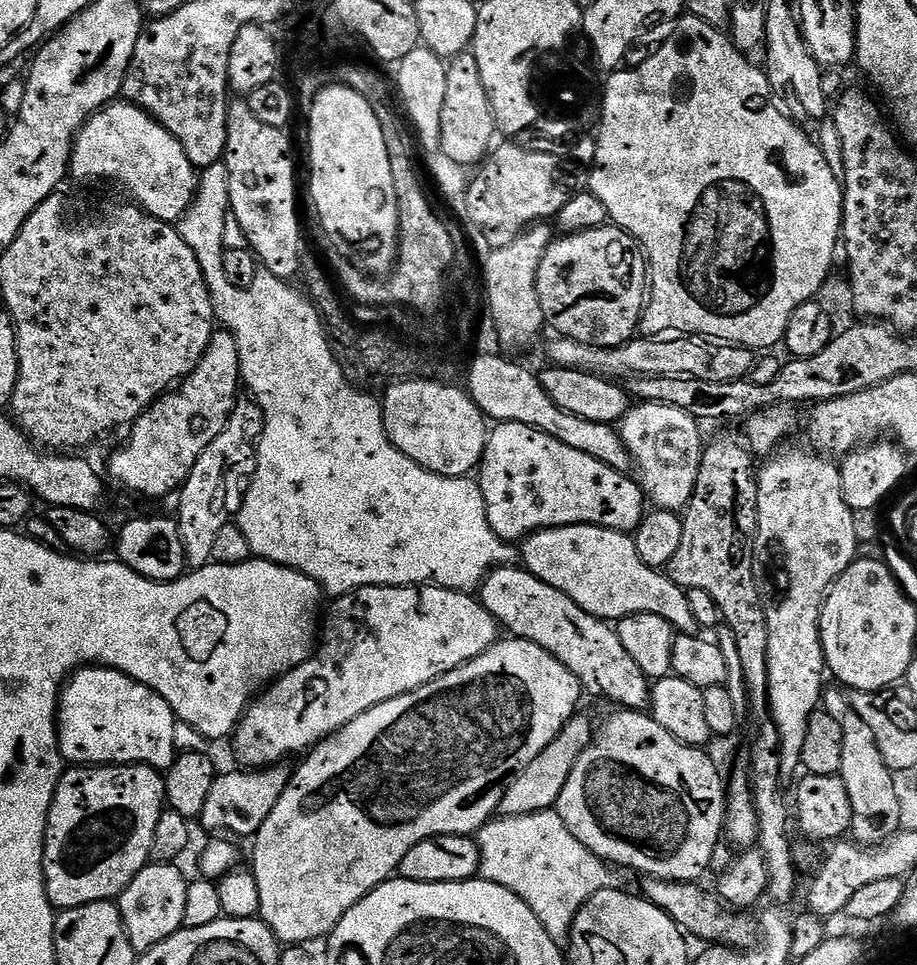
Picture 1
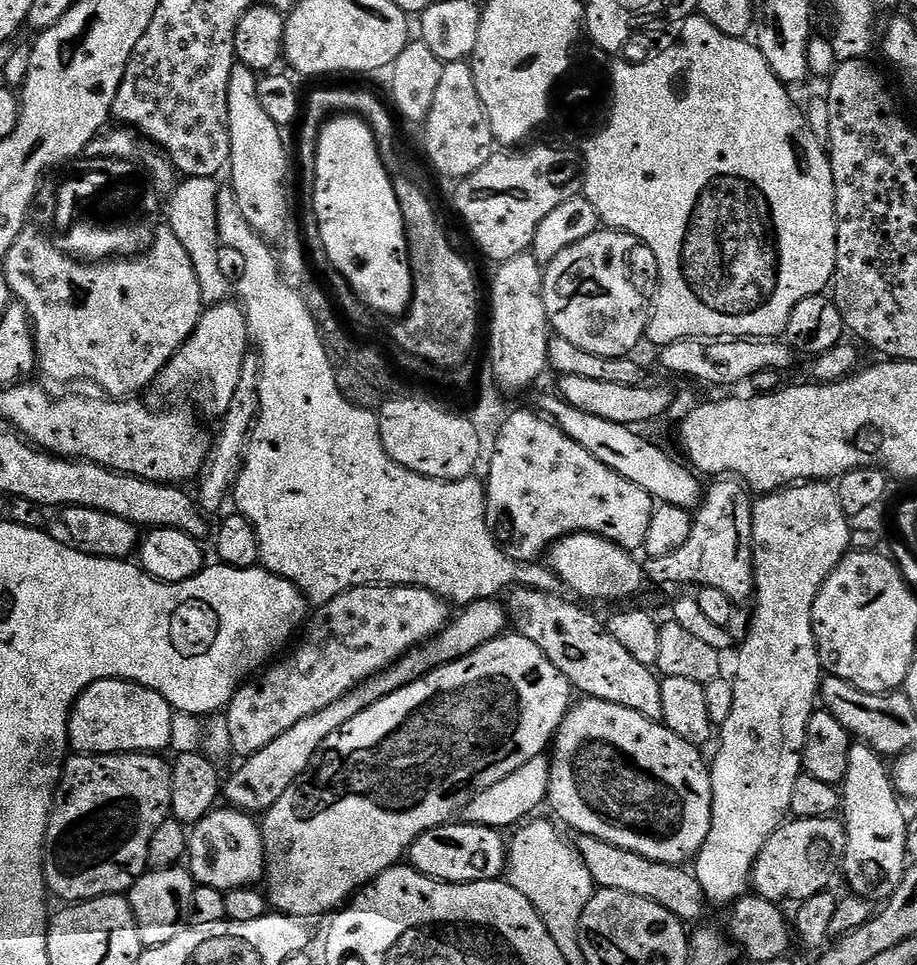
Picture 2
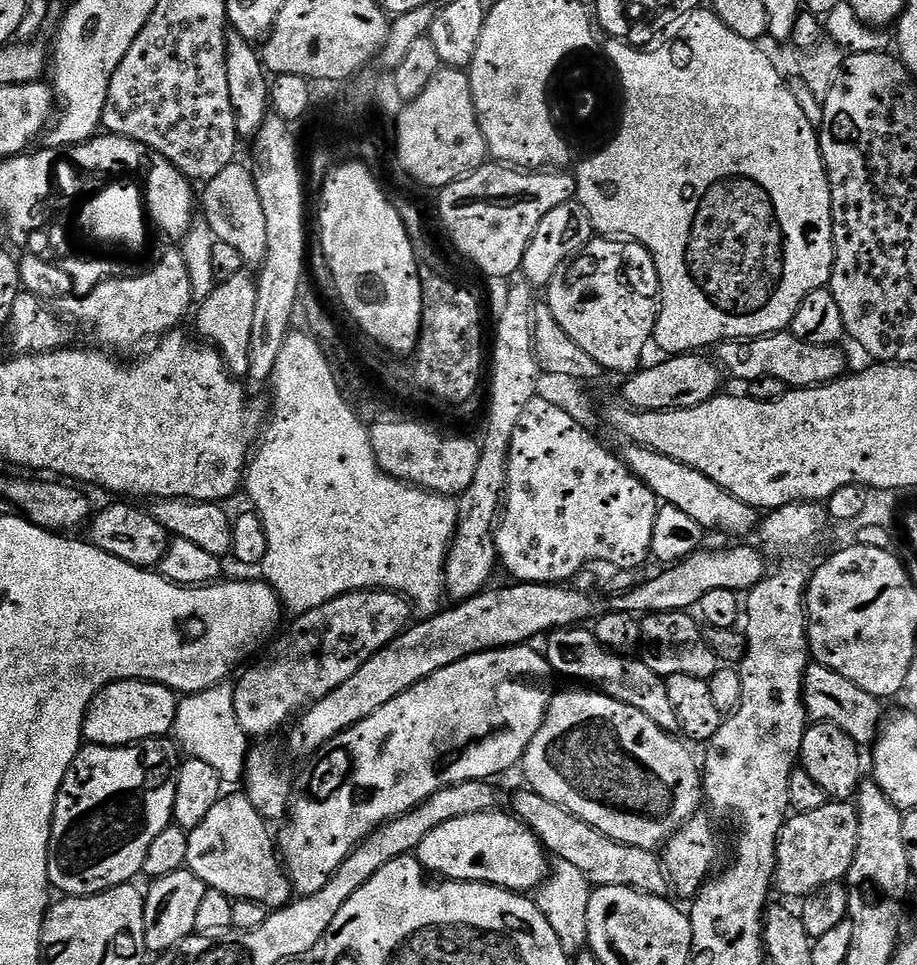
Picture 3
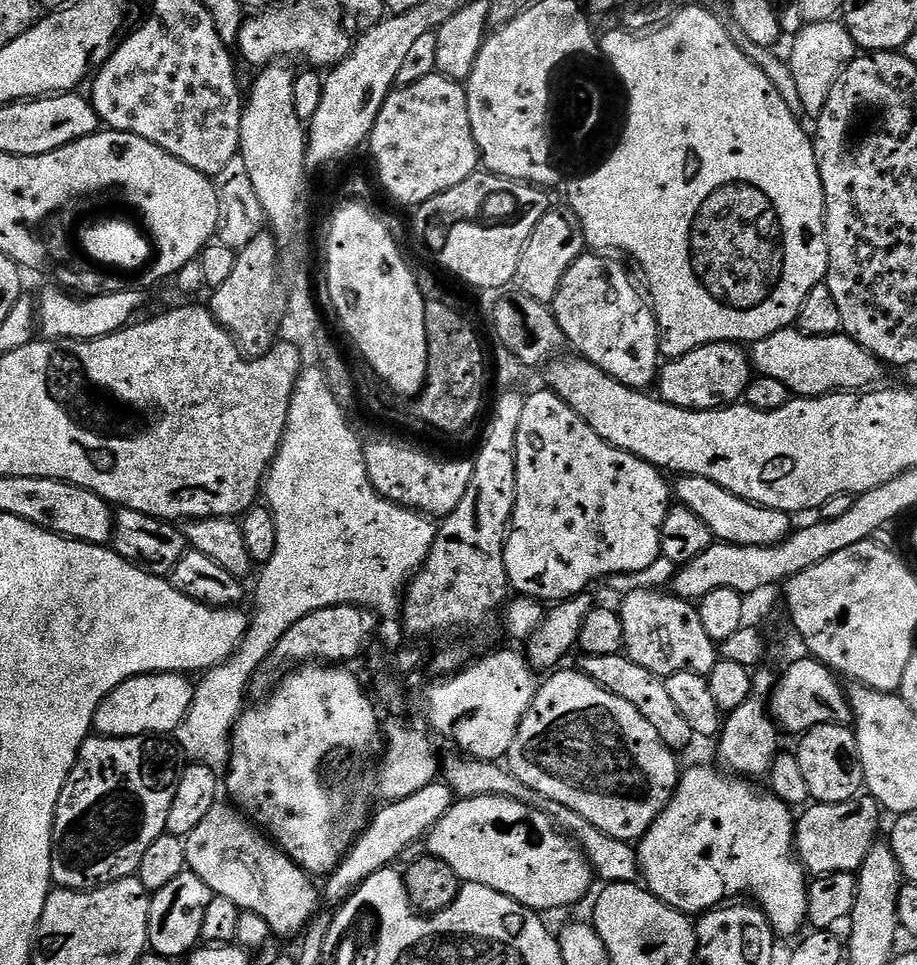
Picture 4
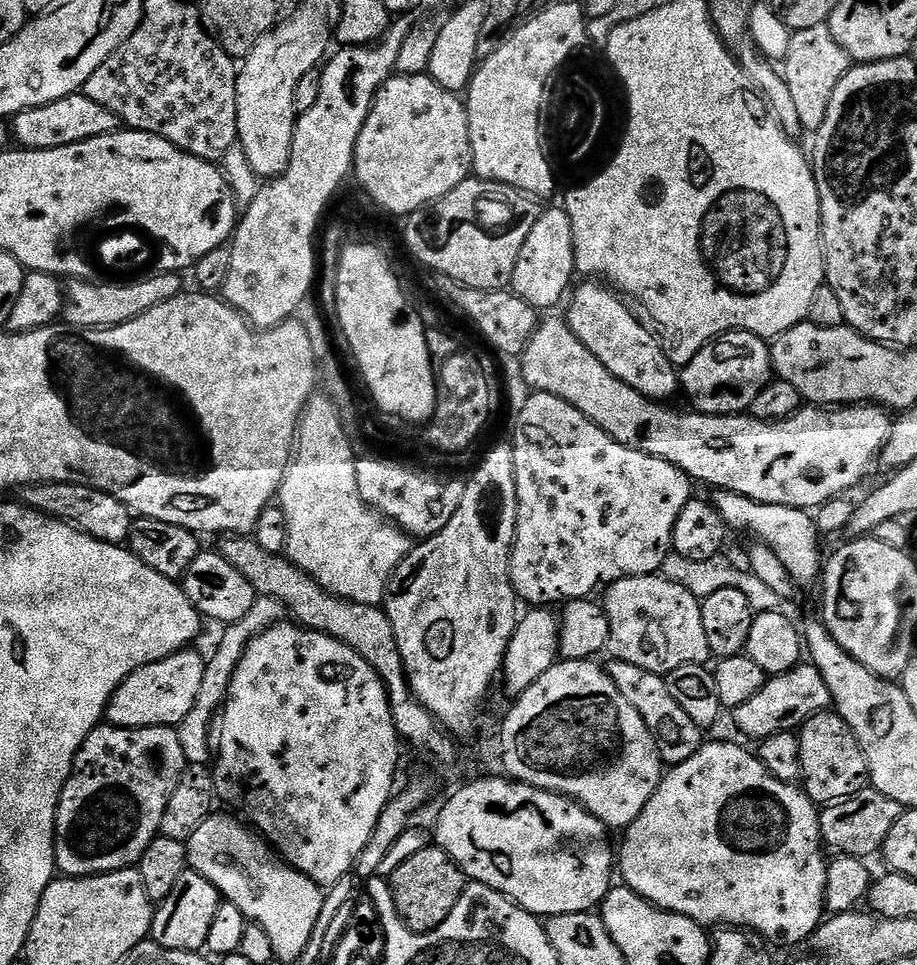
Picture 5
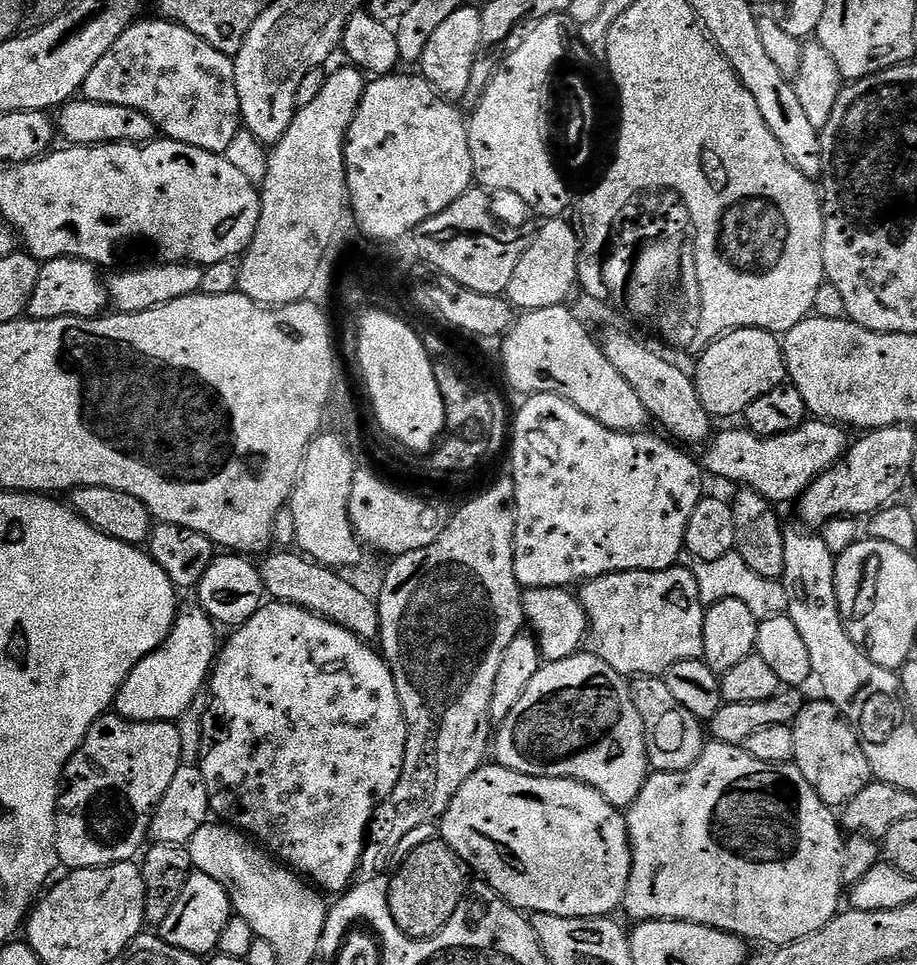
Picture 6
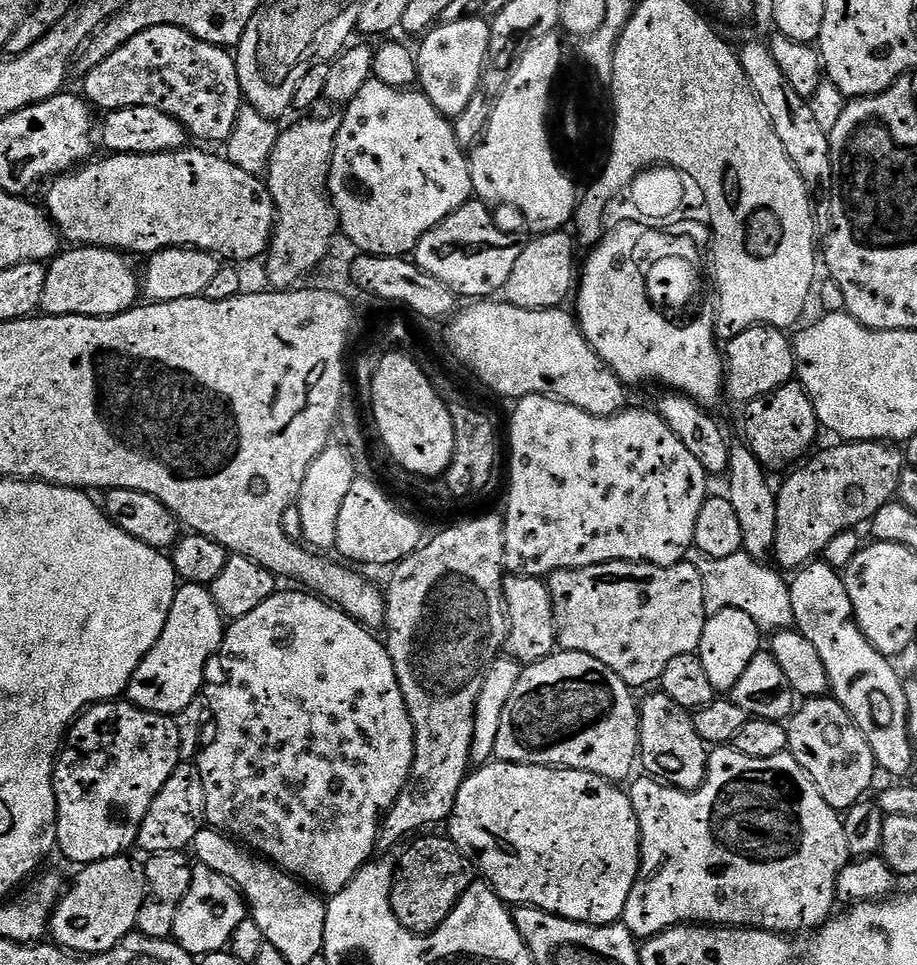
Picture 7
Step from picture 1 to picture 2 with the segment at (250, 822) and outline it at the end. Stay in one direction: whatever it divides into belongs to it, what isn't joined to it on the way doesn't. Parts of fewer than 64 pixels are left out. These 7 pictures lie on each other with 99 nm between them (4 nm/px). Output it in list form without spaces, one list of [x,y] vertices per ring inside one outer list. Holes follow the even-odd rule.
[[[499,599],[475,600],[474,603],[467,605],[460,617],[449,621],[447,627],[424,645],[407,652],[397,663],[392,664],[385,672],[379,672],[371,679],[364,681],[359,687],[348,692],[338,702],[332,702],[326,710],[318,714],[312,714],[310,718],[302,718],[302,722],[297,722],[295,726],[290,726],[286,734],[278,734],[270,746],[258,750],[254,755],[247,757],[244,764],[232,777],[225,779],[222,784],[222,796],[231,807],[240,812],[249,814],[263,814],[268,812],[290,790],[294,781],[304,775],[306,769],[312,767],[313,760],[316,759],[320,745],[334,730],[342,730],[350,718],[357,714],[362,714],[374,702],[378,702],[383,696],[389,696],[392,692],[398,691],[402,686],[410,682],[419,680],[427,672],[434,668],[440,668],[444,664],[449,664],[455,660],[461,660],[464,656],[469,656],[474,650],[478,650],[486,642],[494,638],[505,635],[509,631],[510,612],[507,607],[500,605]]]

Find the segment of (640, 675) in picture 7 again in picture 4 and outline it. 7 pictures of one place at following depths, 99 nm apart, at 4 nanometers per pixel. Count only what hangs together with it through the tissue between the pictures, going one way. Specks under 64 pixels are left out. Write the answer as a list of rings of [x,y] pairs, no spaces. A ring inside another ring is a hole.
[[[651,588],[628,592],[625,597],[624,605],[619,605],[618,611],[624,631],[624,652],[629,660],[661,678],[667,678],[679,672],[693,672],[707,677],[710,670],[714,670],[718,659],[718,644],[710,638],[710,634],[706,634],[699,607],[695,603],[681,600],[679,596],[669,594],[667,591]]]

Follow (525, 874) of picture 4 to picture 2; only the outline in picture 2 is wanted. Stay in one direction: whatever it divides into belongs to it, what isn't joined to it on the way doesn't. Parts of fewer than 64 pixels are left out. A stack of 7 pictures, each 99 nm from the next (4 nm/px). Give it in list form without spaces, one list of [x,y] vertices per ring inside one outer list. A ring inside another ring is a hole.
[[[449,822],[441,828],[426,830],[412,843],[406,856],[411,867],[445,884],[473,884],[479,880],[499,880],[505,875],[508,862],[506,840],[495,828],[467,822]]]

